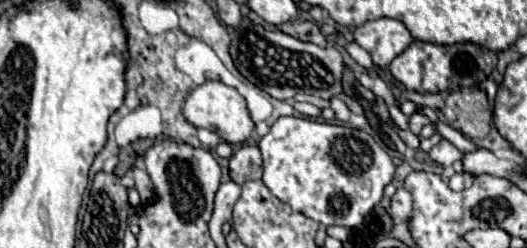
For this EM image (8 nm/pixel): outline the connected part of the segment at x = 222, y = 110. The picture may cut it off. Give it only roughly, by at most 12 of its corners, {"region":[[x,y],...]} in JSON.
{"region":[[218,80],[196,86],[184,118],[242,144],[254,132],[246,100]]}

